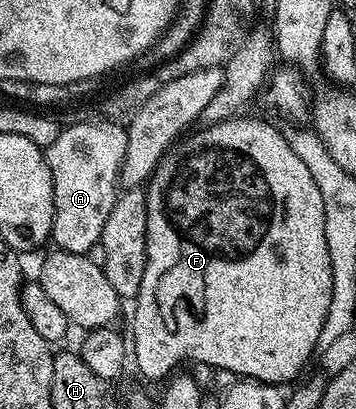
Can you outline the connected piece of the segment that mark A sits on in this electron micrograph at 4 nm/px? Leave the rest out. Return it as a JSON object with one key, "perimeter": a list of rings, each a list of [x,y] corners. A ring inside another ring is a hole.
{"perimeter":[[[98,117],[90,123],[62,126],[55,141],[44,148],[47,169],[51,169],[55,217],[51,243],[56,250],[89,255],[100,244],[103,225],[119,194],[121,166],[127,153],[128,130],[120,122]]]}

